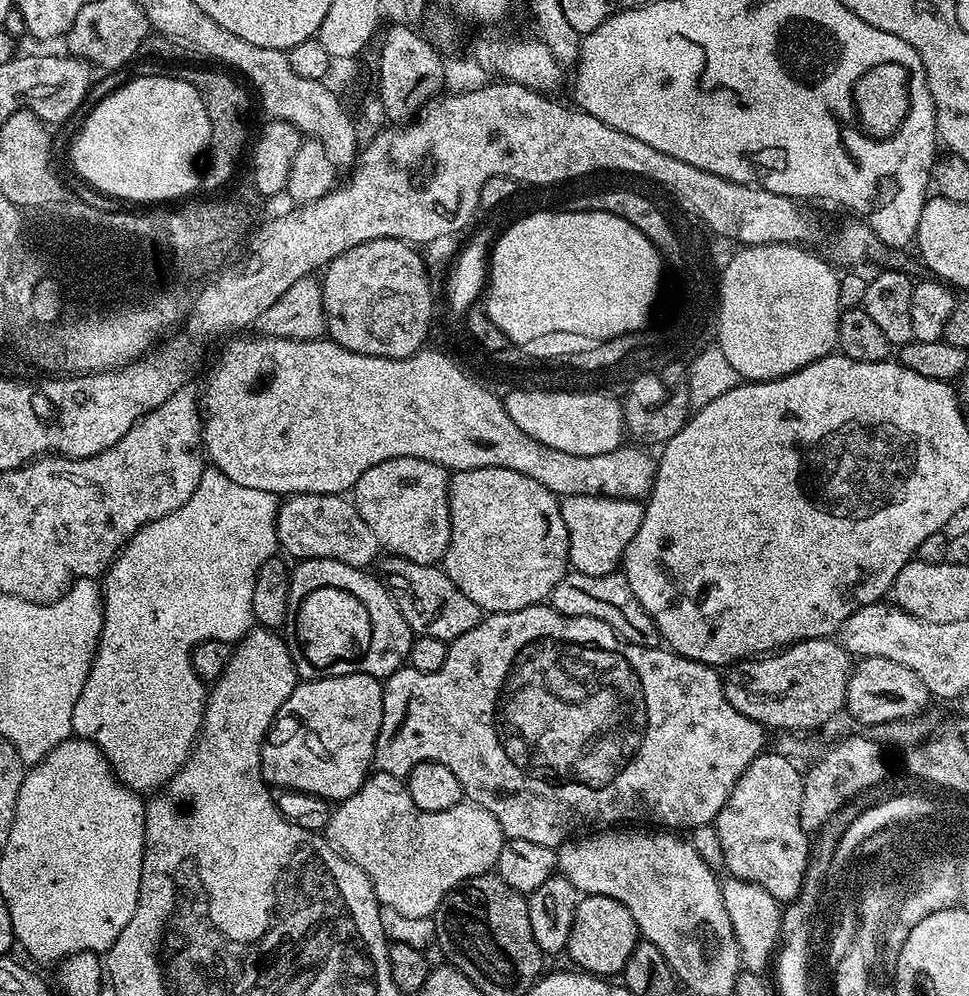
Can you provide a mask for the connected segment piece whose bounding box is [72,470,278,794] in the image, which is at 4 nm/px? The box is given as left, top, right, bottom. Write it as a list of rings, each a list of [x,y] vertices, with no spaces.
[[[215,470],[205,471],[198,482],[194,494],[178,506],[170,514],[142,526],[122,549],[119,556],[108,565],[107,572],[102,577],[102,599],[104,602],[104,621],[100,631],[100,641],[96,647],[96,656],[92,660],[92,669],[86,678],[86,686],[82,686],[82,694],[78,694],[78,703],[74,706],[72,731],[79,739],[97,744],[102,754],[108,759],[108,765],[120,783],[137,794],[155,793],[168,783],[170,777],[188,761],[194,751],[194,745],[202,732],[204,722],[204,706],[206,703],[206,684],[194,674],[192,665],[192,650],[207,640],[217,640],[231,645],[239,642],[252,631],[254,621],[254,578],[258,578],[258,570],[267,560],[273,559],[278,552],[276,536],[276,516],[278,498],[273,492],[266,490],[250,490],[250,486],[238,486],[238,482],[230,482],[226,474]]]

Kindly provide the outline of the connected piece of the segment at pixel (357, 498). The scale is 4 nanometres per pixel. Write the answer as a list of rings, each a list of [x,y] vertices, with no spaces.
[[[390,458],[386,462],[378,462],[374,466],[370,466],[370,470],[366,470],[366,474],[362,474],[362,478],[358,478],[354,489],[354,503],[358,514],[362,518],[362,522],[366,526],[370,526],[370,530],[374,530],[374,538],[378,538],[381,549],[385,553],[401,556],[410,562],[418,562],[419,564],[439,565],[443,561],[449,542],[452,541],[452,527],[450,526],[450,510],[448,509],[448,482],[450,476],[441,464],[434,462],[426,462],[422,458]]]

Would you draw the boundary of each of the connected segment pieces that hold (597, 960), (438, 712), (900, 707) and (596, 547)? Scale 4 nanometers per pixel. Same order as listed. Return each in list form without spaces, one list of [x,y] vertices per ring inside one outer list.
[[[585,895],[576,905],[574,926],[570,930],[566,956],[569,956],[576,963],[573,965],[579,971],[586,972],[589,976],[616,978],[623,973],[626,966],[626,958],[630,958],[634,946],[640,939],[640,928],[634,922],[634,914],[630,914],[630,910],[626,910],[626,906],[622,906],[622,902],[605,896]]]
[[[541,602],[541,603],[538,603],[538,604],[531,604],[531,605],[530,605],[530,606],[529,606],[529,607],[528,607],[528,608],[523,608],[523,609],[522,609],[522,610],[514,610],[514,611],[513,611],[513,612],[493,612],[493,613],[491,613],[491,614],[488,614],[488,615],[485,615],[485,616],[484,616],[484,617],[483,617],[483,618],[481,618],[481,620],[480,620],[480,621],[479,621],[479,622],[478,622],[478,626],[474,626],[474,630],[466,630],[466,634],[462,634],[462,635],[461,635],[461,636],[459,636],[459,637],[458,637],[458,638],[457,638],[457,640],[453,640],[453,641],[451,641],[451,643],[449,643],[449,644],[448,644],[448,653],[447,653],[447,654],[446,654],[446,662],[442,662],[442,666],[441,666],[441,667],[440,667],[440,668],[439,668],[439,669],[438,669],[438,670],[434,670],[434,674],[422,674],[422,670],[414,670],[414,669],[413,669],[413,668],[411,668],[411,666],[405,666],[405,667],[403,667],[403,668],[399,668],[399,670],[398,670],[398,671],[396,671],[396,672],[395,672],[395,673],[394,673],[394,674],[393,674],[393,676],[390,676],[390,677],[387,677],[387,679],[385,679],[385,680],[384,680],[384,681],[383,681],[383,684],[382,684],[382,687],[383,687],[383,690],[384,690],[384,697],[383,697],[383,698],[382,698],[382,726],[381,726],[381,727],[380,727],[380,729],[379,729],[379,730],[378,730],[378,742],[377,742],[377,743],[376,743],[376,759],[375,759],[375,761],[374,761],[374,768],[375,768],[375,771],[378,771],[378,772],[385,772],[385,773],[386,773],[386,774],[390,774],[390,775],[391,775],[391,776],[398,776],[398,777],[401,777],[401,778],[407,778],[407,777],[408,777],[408,775],[409,775],[409,774],[410,774],[410,770],[411,770],[411,769],[412,769],[412,768],[413,768],[413,767],[414,767],[414,766],[418,766],[418,762],[438,762],[438,763],[439,763],[439,764],[441,764],[441,765],[442,765],[442,766],[447,766],[447,767],[448,767],[448,769],[449,769],[449,770],[450,770],[450,771],[452,771],[452,773],[454,773],[454,778],[458,778],[458,782],[459,782],[459,783],[460,783],[460,785],[461,785],[461,786],[462,786],[462,790],[463,790],[463,791],[464,791],[464,795],[465,795],[465,797],[467,797],[467,799],[468,799],[468,800],[469,800],[469,801],[471,801],[471,803],[473,803],[473,804],[477,804],[477,805],[478,805],[478,806],[482,806],[482,810],[490,810],[490,814],[494,814],[494,818],[498,818],[498,826],[502,826],[502,830],[503,830],[503,831],[504,831],[504,835],[505,835],[505,837],[507,837],[507,839],[510,839],[510,840],[521,840],[521,841],[522,841],[522,842],[538,842],[538,846],[546,846],[546,847],[547,847],[547,848],[556,848],[556,847],[557,847],[557,846],[559,846],[559,845],[561,845],[561,844],[563,844],[563,843],[564,843],[564,841],[565,841],[565,840],[567,840],[567,839],[569,839],[569,837],[571,837],[571,836],[572,836],[572,835],[573,835],[573,833],[575,833],[575,832],[576,832],[576,831],[577,831],[577,830],[580,830],[580,829],[576,829],[576,830],[575,830],[575,828],[580,828],[580,827],[582,827],[582,826],[583,826],[583,824],[592,824],[592,825],[588,825],[588,826],[616,826],[616,825],[619,825],[619,824],[620,824],[620,823],[621,823],[621,822],[636,822],[636,821],[632,821],[632,820],[649,820],[649,822],[650,822],[650,823],[652,823],[652,824],[649,824],[649,825],[652,825],[652,826],[663,826],[663,827],[664,827],[664,828],[665,828],[665,829],[668,829],[668,830],[680,830],[680,829],[676,829],[676,828],[686,828],[686,830],[693,830],[693,829],[695,829],[695,828],[698,828],[698,827],[702,827],[702,825],[703,825],[703,824],[712,824],[712,823],[713,823],[713,821],[715,821],[715,818],[716,818],[716,815],[718,815],[718,813],[720,813],[720,811],[721,811],[721,810],[722,810],[722,806],[723,806],[723,805],[724,805],[724,803],[726,803],[726,802],[727,802],[727,801],[728,801],[728,796],[729,796],[729,794],[730,794],[730,793],[731,793],[731,792],[732,792],[732,791],[733,791],[733,790],[734,790],[734,786],[735,786],[735,785],[736,785],[736,783],[737,783],[737,782],[738,782],[738,778],[739,778],[739,777],[740,777],[740,776],[741,776],[741,775],[742,775],[742,773],[743,773],[743,772],[744,772],[744,771],[745,771],[745,770],[746,770],[746,766],[750,766],[750,762],[754,762],[754,758],[755,758],[755,757],[756,757],[756,756],[759,756],[759,755],[760,755],[760,753],[761,753],[761,752],[763,752],[763,751],[765,751],[765,748],[766,748],[766,744],[764,744],[764,735],[766,735],[766,729],[765,729],[765,727],[764,727],[764,725],[763,725],[763,724],[759,724],[759,723],[758,723],[758,722],[754,722],[754,721],[753,721],[753,720],[751,720],[751,719],[750,719],[750,718],[746,718],[746,714],[738,714],[738,710],[734,710],[734,706],[730,706],[730,702],[729,702],[729,701],[728,701],[728,699],[727,699],[727,698],[726,698],[726,694],[725,694],[725,693],[724,693],[724,681],[723,681],[723,679],[722,679],[722,676],[721,676],[721,673],[719,673],[719,674],[718,674],[718,673],[716,673],[716,672],[719,672],[719,671],[717,671],[717,669],[716,669],[716,668],[715,668],[715,667],[712,667],[712,666],[709,666],[709,665],[706,665],[706,664],[700,664],[700,663],[698,663],[698,661],[697,661],[697,660],[687,660],[687,658],[686,658],[686,657],[685,657],[685,656],[680,656],[680,655],[678,655],[678,653],[677,653],[677,652],[674,652],[674,651],[671,651],[671,650],[669,650],[669,649],[668,649],[668,648],[667,648],[667,647],[664,647],[664,646],[661,646],[661,647],[658,647],[658,648],[643,648],[643,647],[642,647],[642,646],[634,646],[634,645],[633,645],[633,644],[631,644],[631,642],[630,642],[630,641],[629,641],[629,640],[623,640],[623,642],[618,642],[618,644],[621,644],[621,643],[622,643],[622,646],[626,646],[626,648],[620,648],[620,652],[618,652],[618,656],[616,656],[616,654],[602,654],[602,656],[600,656],[600,658],[598,658],[598,656],[594,656],[594,654],[590,654],[590,658],[592,658],[592,660],[596,660],[596,668],[602,668],[602,670],[600,670],[600,672],[596,672],[596,678],[610,678],[610,680],[614,680],[614,682],[616,682],[616,684],[614,684],[614,694],[618,694],[618,696],[608,696],[608,698],[596,698],[596,700],[590,700],[590,704],[588,704],[588,702],[586,702],[586,708],[584,708],[584,702],[582,702],[582,704],[578,704],[578,706],[576,706],[576,708],[574,708],[574,706],[572,706],[572,700],[568,700],[568,696],[566,696],[566,700],[564,700],[564,698],[562,698],[562,682],[564,682],[564,678],[562,678],[562,676],[564,676],[564,674],[562,674],[562,650],[566,650],[566,640],[572,640],[572,642],[576,642],[576,640],[580,640],[580,642],[612,642],[612,640],[617,640],[617,639],[618,639],[618,638],[614,638],[614,634],[615,634],[615,632],[616,632],[616,631],[615,631],[615,630],[613,630],[613,628],[611,628],[611,627],[610,627],[610,626],[606,626],[606,622],[602,622],[602,621],[601,621],[601,620],[599,620],[599,619],[598,619],[598,618],[590,618],[590,617],[589,617],[589,616],[564,616],[564,615],[562,615],[562,614],[561,614],[561,613],[560,613],[560,612],[555,612],[555,611],[554,611],[554,610],[553,610],[553,609],[552,609],[552,607],[551,607],[551,606],[550,606],[550,607],[549,607],[549,605],[548,605],[548,604],[547,604],[547,603],[544,603],[544,602]]]
[[[860,658],[855,661],[852,673],[848,676],[848,689],[846,690],[846,712],[856,720],[861,720],[861,725],[867,726],[874,723],[894,722],[895,720],[911,720],[919,717],[920,711],[930,701],[930,693],[914,674],[914,670],[906,670],[906,666],[898,666],[898,662],[890,662],[890,658]]]
[[[565,496],[560,500],[560,513],[562,522],[566,522],[571,571],[605,576],[621,567],[626,546],[630,546],[638,526],[642,526],[644,504],[613,496]]]

